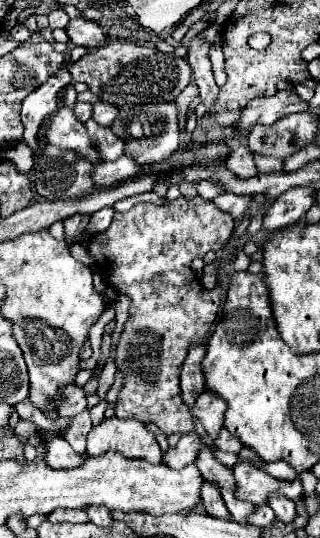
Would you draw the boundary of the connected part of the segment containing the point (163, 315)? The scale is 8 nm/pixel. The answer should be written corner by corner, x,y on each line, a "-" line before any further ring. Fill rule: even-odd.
195,195
193,199
179,197
165,205
137,203
125,213
115,213
111,227
91,237
89,253
97,261
101,273
107,277
109,285
113,285
119,293
125,293
131,299
129,319
121,333
115,357
117,367
123,367
125,375
125,385
115,405
115,415
119,419
139,419
143,423
155,423
167,437
177,431
195,431
193,415
181,399
179,373
187,357
189,345
203,343
205,337
211,333
221,305
221,287
205,289
199,283
197,275
191,271
191,261
199,255
203,257
207,251
221,249
231,239
233,231
235,219
229,213
221,211
215,201

